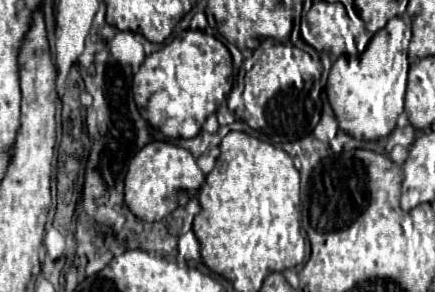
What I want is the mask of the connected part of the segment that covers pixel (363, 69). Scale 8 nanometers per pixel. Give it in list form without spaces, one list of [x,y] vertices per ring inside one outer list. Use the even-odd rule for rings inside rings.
[[[391,18],[385,28],[381,28],[371,38],[361,56],[343,54],[344,58],[333,62],[327,80],[327,98],[335,112],[339,128],[351,134],[355,140],[387,138],[393,132],[399,114],[403,112],[407,70],[410,67],[407,60],[407,32],[407,24],[401,18]],[[337,74],[341,76],[337,78]]]

